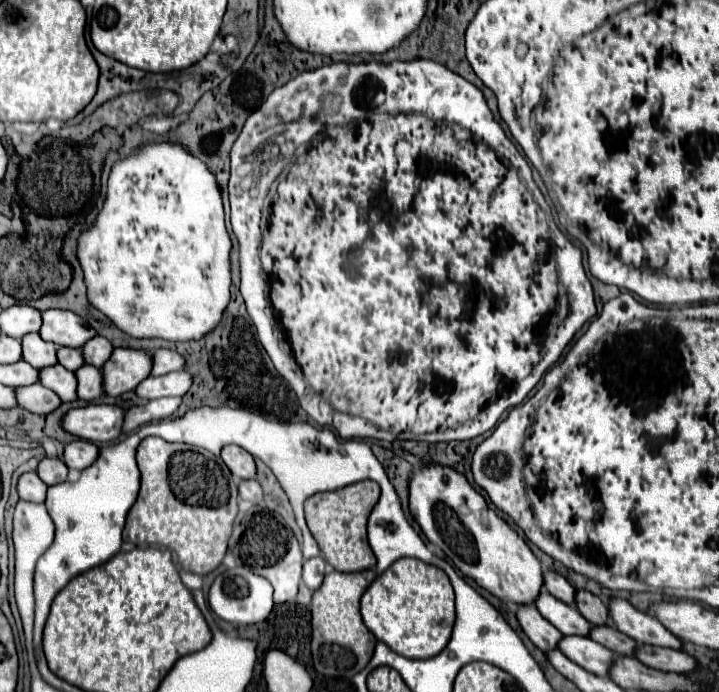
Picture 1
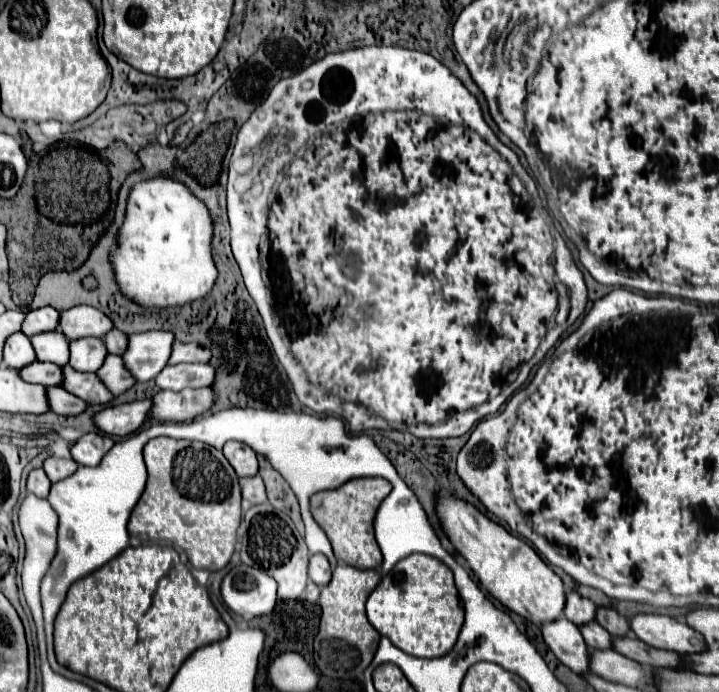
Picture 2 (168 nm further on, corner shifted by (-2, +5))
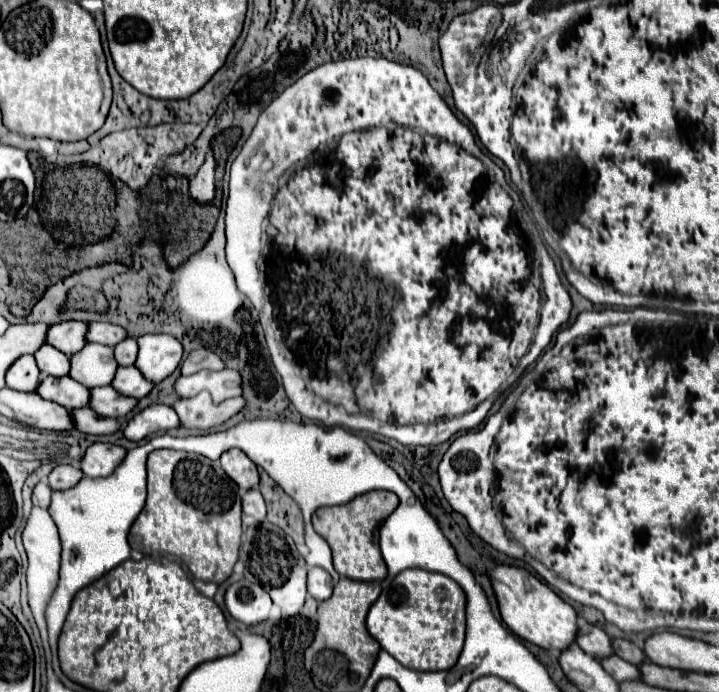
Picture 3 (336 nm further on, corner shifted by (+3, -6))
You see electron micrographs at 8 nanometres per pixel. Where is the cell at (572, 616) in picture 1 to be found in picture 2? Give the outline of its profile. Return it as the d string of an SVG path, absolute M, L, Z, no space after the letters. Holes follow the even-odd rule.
M588 623L584 627L580 627L582 635L584 635L584 641L590 649L610 649L612 647L612 635L600 627L598 623Z

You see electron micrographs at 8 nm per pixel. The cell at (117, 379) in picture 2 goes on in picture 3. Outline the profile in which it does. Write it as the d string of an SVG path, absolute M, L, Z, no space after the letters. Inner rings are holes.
M119 366L111 386L117 392L121 392L123 396L129 396L129 398L135 398L135 400L141 400L143 396L147 396L149 390L153 388L153 384L147 382L135 366L127 366L127 368Z

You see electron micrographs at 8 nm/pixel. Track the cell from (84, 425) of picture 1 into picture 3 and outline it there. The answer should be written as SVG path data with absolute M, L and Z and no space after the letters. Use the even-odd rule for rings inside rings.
M147 406L143 412L135 414L123 434L127 440L131 442L139 442L155 432L167 432L171 428L177 428L179 426L179 418L175 414L175 410L171 406Z

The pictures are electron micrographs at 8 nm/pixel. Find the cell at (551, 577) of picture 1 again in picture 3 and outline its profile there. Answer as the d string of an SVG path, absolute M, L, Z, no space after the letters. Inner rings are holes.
M581 622L579 624L575 642L577 642L577 646L581 650L589 652L593 658L603 658L603 656L611 656L613 654L609 636L601 628L597 628L597 626L589 624L589 622Z

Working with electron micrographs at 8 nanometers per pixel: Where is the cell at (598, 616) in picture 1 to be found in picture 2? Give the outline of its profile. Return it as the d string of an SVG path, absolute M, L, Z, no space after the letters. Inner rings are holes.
M600 607L596 613L596 621L612 635L612 637L626 637L630 633L630 623L626 617L618 615L614 609Z

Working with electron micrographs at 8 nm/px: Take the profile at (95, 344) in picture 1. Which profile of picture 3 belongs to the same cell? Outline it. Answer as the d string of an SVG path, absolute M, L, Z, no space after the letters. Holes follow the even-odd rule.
M125 338L115 346L115 360L119 366L131 366L135 364L137 356L137 342L135 338Z

